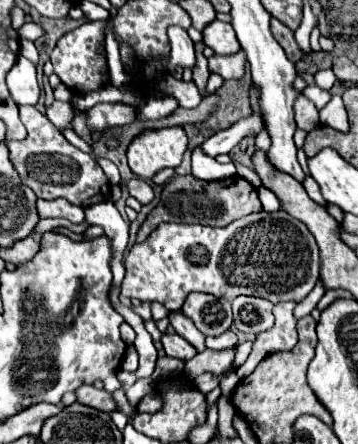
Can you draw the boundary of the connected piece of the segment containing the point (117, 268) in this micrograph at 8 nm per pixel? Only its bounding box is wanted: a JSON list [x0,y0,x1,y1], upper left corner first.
[84,201,128,287]

